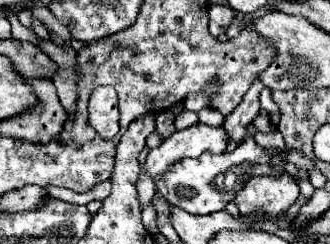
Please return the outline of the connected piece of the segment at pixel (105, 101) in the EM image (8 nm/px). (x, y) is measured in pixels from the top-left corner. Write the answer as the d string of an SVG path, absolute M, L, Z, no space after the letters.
M111 86L97 88L89 96L89 124L103 138L111 138L117 134L117 118L115 118L115 90Z

